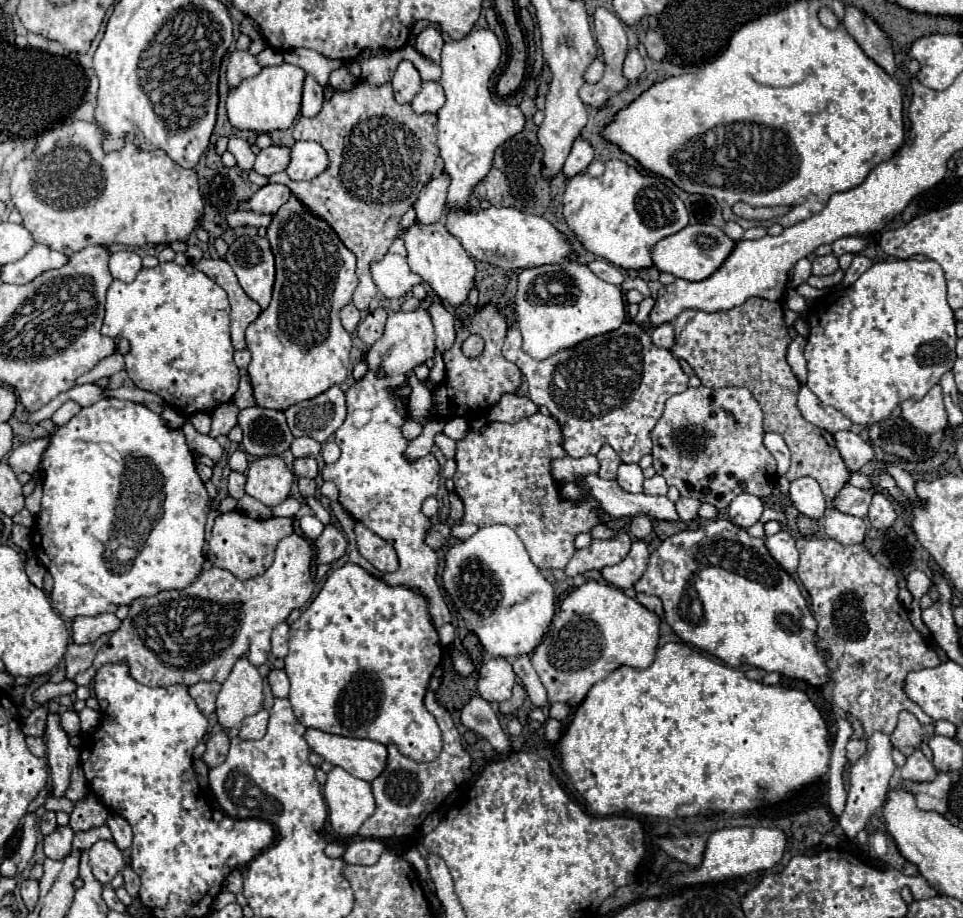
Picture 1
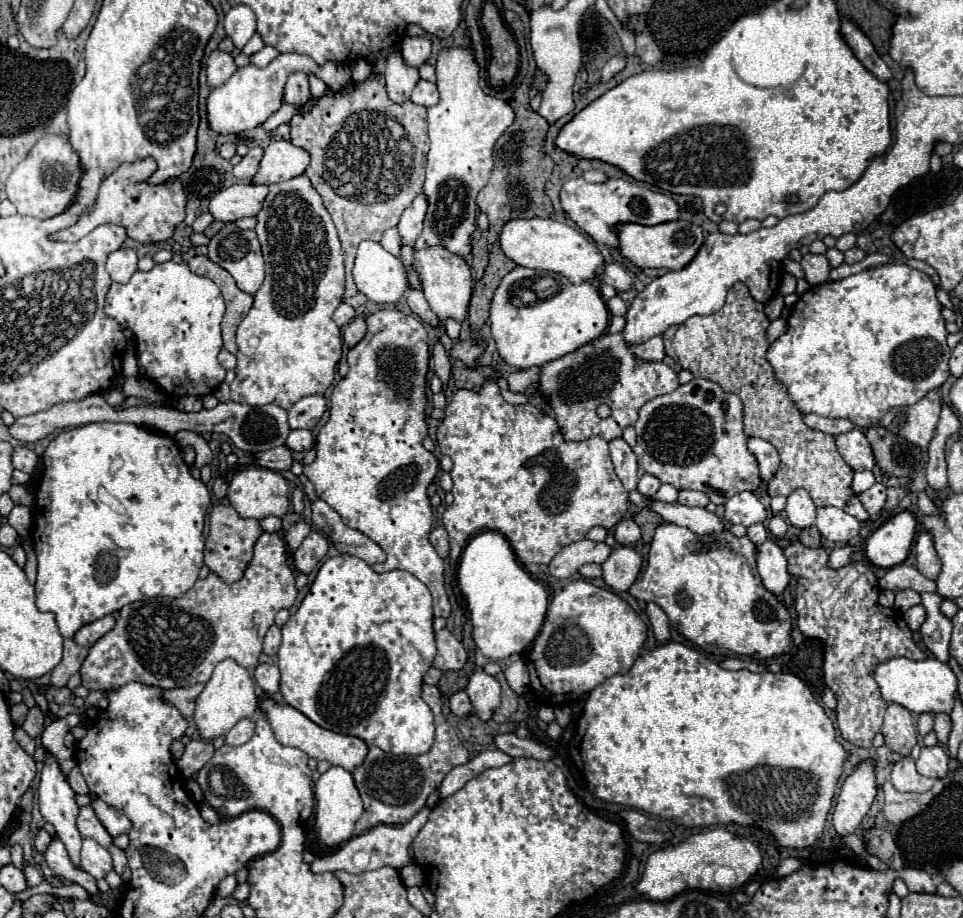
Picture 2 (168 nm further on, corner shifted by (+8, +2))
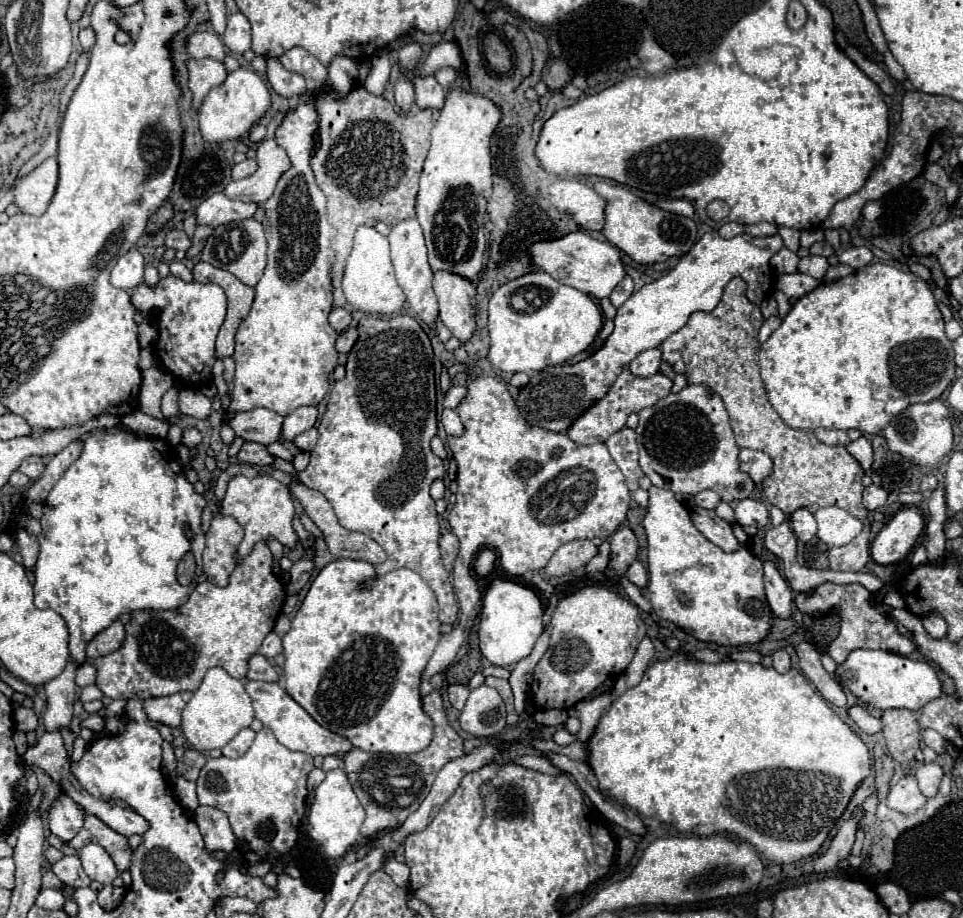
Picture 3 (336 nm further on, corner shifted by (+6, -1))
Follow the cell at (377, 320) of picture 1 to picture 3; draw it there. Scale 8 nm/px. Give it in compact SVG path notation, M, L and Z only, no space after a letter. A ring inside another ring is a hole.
M349 326L345 332L339 334L339 338L337 338L337 342L335 342L337 352L349 354L349 350L351 350L353 344L355 344L355 340L357 340L357 328L355 328L355 326Z

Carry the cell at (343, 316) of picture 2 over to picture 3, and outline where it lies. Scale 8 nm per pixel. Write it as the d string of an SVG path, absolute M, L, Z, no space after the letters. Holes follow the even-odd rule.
M333 308L329 314L329 324L337 330L343 332L351 324L351 314L345 308Z

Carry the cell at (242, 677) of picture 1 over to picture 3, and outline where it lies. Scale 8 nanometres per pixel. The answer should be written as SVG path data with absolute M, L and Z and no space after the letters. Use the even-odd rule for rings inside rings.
M209 668L201 686L193 692L193 698L181 712L181 730L185 740L199 752L209 752L213 748L223 748L241 728L251 726L253 722L251 698L245 692L243 680L229 676L223 668Z

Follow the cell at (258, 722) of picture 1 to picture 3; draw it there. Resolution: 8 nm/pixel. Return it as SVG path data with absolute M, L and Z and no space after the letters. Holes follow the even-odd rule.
M243 728L221 752L227 758L239 758L239 756L243 756L249 750L253 740L255 740L255 732L251 728Z

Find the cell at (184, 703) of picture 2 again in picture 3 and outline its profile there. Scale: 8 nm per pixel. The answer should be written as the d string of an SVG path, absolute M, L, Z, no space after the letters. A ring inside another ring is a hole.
M179 692L165 698L149 698L143 700L143 710L153 722L161 722L169 728L177 728L181 724L181 710L189 702L191 692Z

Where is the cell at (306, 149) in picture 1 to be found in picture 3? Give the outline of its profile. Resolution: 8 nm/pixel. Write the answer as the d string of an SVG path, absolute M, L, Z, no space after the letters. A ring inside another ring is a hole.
M263 140L257 146L257 162L257 172L243 180L231 180L223 190L225 196L231 200L263 204L273 194L279 176L291 166L285 150L279 148L275 140Z

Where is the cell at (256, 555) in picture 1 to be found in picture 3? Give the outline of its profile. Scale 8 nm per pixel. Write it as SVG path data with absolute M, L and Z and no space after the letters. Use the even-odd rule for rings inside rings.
M213 516L209 532L205 534L207 546L203 550L203 570L211 584L225 586L235 570L235 552L243 540L243 528L231 516Z

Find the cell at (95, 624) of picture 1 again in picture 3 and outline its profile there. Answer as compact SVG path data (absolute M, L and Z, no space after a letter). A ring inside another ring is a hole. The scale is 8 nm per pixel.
M115 620L107 630L99 632L89 644L87 644L87 656L91 660L107 656L109 652L115 652L117 648L121 648L125 640L125 628L119 620Z

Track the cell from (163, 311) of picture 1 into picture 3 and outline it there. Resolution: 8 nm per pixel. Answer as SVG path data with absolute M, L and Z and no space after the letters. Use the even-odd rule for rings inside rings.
M167 276L161 278L157 286L139 284L133 288L131 302L137 310L155 316L159 314L157 330L159 338L155 342L155 354L159 356L165 370L177 380L181 388L201 390L211 382L211 366L215 362L215 338L225 320L227 300L225 292L217 284L199 284L183 282L181 278Z

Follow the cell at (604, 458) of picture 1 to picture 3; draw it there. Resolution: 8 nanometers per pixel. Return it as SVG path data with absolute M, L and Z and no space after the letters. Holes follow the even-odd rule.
M479 376L479 378L475 378L475 380L469 384L469 392L467 392L465 400L459 404L459 408L457 408L455 412L459 414L459 418L461 418L461 422L463 422L463 426L465 426L465 434L463 434L463 436L457 436L457 438L451 438L451 436L449 436L449 438L447 438L447 444L449 444L451 454L453 454L453 458L455 458L455 462L457 462L457 468L459 468L459 470L457 470L457 484L459 484L457 502L455 502L455 506L453 506L451 512L449 512L449 524L451 524L451 532L459 538L459 544L461 544L459 556L457 556L455 568L453 568L453 586L455 586L457 600L459 600L459 604L461 604L461 618L459 618L459 624L453 628L453 632L441 636L441 640L439 640L439 644L437 644L437 648L435 648L435 652L433 652L433 656L431 656L429 664L427 664L427 668L425 668L425 672L423 672L423 678L425 678L425 680L429 680L433 674L443 672L443 670L455 660L455 656L457 656L457 652L459 652L459 648L461 648L461 644L463 644L463 640L465 640L465 624L467 624L467 618L473 614L475 606L479 606L479 602L481 602L481 580L479 580L479 576L475 576L475 572L473 572L473 562L475 562L477 552L481 552L481 550L485 550L485 548L495 550L499 570L501 570L501 574L507 576L507 578L523 576L523 574L529 572L529 570L541 570L541 568L545 568L545 564L549 562L549 558L553 556L553 552L555 552L561 544L567 544L567 542L579 540L579 538L587 538L587 540L593 540L595 536L601 538L601 540L609 538L609 536L619 528L619 524L625 522L625 516L627 516L627 510L629 510L629 494L631 494L629 488L627 488L627 482L625 482L623 472L619 470L619 466L615 464L615 460L611 458L611 454L609 454L609 450L607 450L607 446L605 446L603 442L597 442L597 444L593 444L593 446L581 446L581 444L575 444L573 440L569 440L569 436L563 434L563 432L549 432L549 430L543 430L543 428L533 428L533 426L529 426L529 424L521 418L521 414L519 414L515 402L513 402L513 398L511 398L511 394L509 394L509 390L507 390L507 384L505 384L503 380L499 380L499 378L495 378L495 376Z

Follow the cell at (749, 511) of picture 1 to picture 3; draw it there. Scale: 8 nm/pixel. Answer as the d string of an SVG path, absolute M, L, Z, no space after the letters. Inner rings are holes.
M745 498L745 500L737 502L735 514L737 514L739 524L743 524L743 526L763 528L769 522L769 512L767 512L765 504L759 500L753 500L753 498Z

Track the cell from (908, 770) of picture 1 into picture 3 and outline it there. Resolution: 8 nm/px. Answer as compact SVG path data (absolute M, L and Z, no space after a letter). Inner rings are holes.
M905 776L901 778L887 794L887 806L901 812L901 814L913 814L919 808L925 806L927 798L921 794L921 790L917 788L917 780L915 776Z

